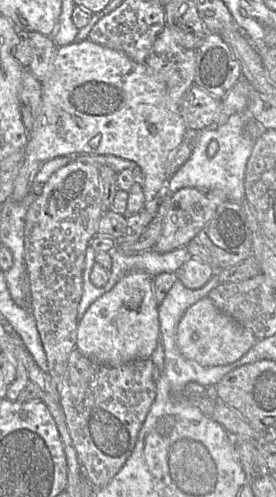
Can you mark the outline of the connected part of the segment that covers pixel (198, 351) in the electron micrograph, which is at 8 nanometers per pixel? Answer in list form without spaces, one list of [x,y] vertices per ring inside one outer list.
[[[202,298],[190,306],[177,328],[177,346],[188,360],[203,367],[231,364],[244,356],[258,339],[251,331],[221,312],[208,298]]]

